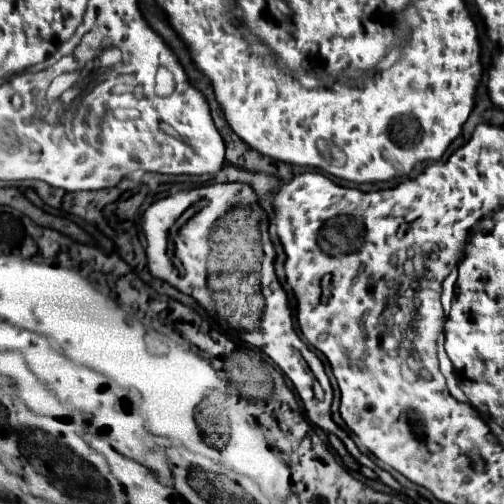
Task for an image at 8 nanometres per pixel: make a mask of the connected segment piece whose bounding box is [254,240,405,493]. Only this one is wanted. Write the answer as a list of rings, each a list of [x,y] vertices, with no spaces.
[[[264,240],[264,242],[266,242],[266,244],[262,244],[262,248],[264,248],[264,260],[262,260],[262,270],[260,270],[260,274],[262,274],[262,280],[260,280],[260,282],[262,282],[262,294],[264,294],[264,300],[266,300],[266,308],[264,308],[264,316],[262,316],[262,322],[260,322],[260,330],[254,330],[254,334],[258,334],[258,338],[254,340],[254,346],[260,348],[262,352],[266,352],[266,354],[280,366],[280,370],[292,380],[294,390],[298,392],[298,396],[300,396],[302,402],[304,402],[304,408],[306,408],[306,412],[308,412],[310,422],[314,422],[316,426],[324,428],[326,432],[336,434],[336,436],[346,444],[348,452],[350,452],[360,464],[372,468],[372,470],[380,476],[380,480],[382,480],[384,484],[388,484],[390,488],[394,488],[394,490],[403,493],[405,489],[400,486],[400,482],[398,482],[396,478],[392,478],[390,472],[384,472],[382,468],[378,468],[368,456],[364,456],[364,454],[358,450],[358,446],[352,442],[352,438],[348,436],[348,432],[344,432],[338,424],[334,424],[332,414],[330,414],[330,406],[332,406],[332,386],[330,386],[330,380],[328,380],[328,376],[326,376],[324,364],[322,364],[322,360],[306,346],[306,342],[298,336],[298,332],[294,330],[292,306],[290,306],[290,300],[288,300],[288,294],[286,294],[284,286],[280,284],[280,280],[278,280],[278,276],[276,276],[276,270],[274,270],[276,252],[274,252],[274,248],[272,248],[272,242],[270,242],[270,244],[268,244],[268,240]]]

